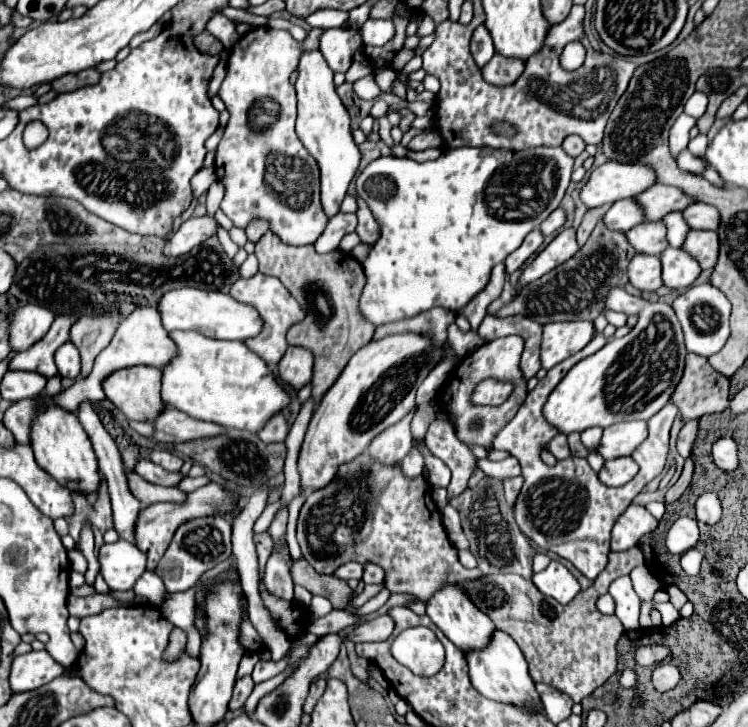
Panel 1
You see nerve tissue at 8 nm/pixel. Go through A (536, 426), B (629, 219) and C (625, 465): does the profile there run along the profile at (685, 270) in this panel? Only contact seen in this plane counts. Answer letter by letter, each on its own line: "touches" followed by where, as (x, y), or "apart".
A: apart
B: apart
C: apart

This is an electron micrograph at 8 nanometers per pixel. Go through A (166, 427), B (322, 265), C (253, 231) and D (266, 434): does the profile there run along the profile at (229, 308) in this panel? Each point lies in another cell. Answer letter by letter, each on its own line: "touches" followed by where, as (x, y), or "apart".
A: apart
B: apart
C: apart
D: apart

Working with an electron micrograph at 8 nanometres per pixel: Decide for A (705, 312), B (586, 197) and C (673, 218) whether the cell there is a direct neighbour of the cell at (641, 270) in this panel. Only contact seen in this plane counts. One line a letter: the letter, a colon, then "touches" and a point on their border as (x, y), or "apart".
A: apart
B: apart
C: apart

